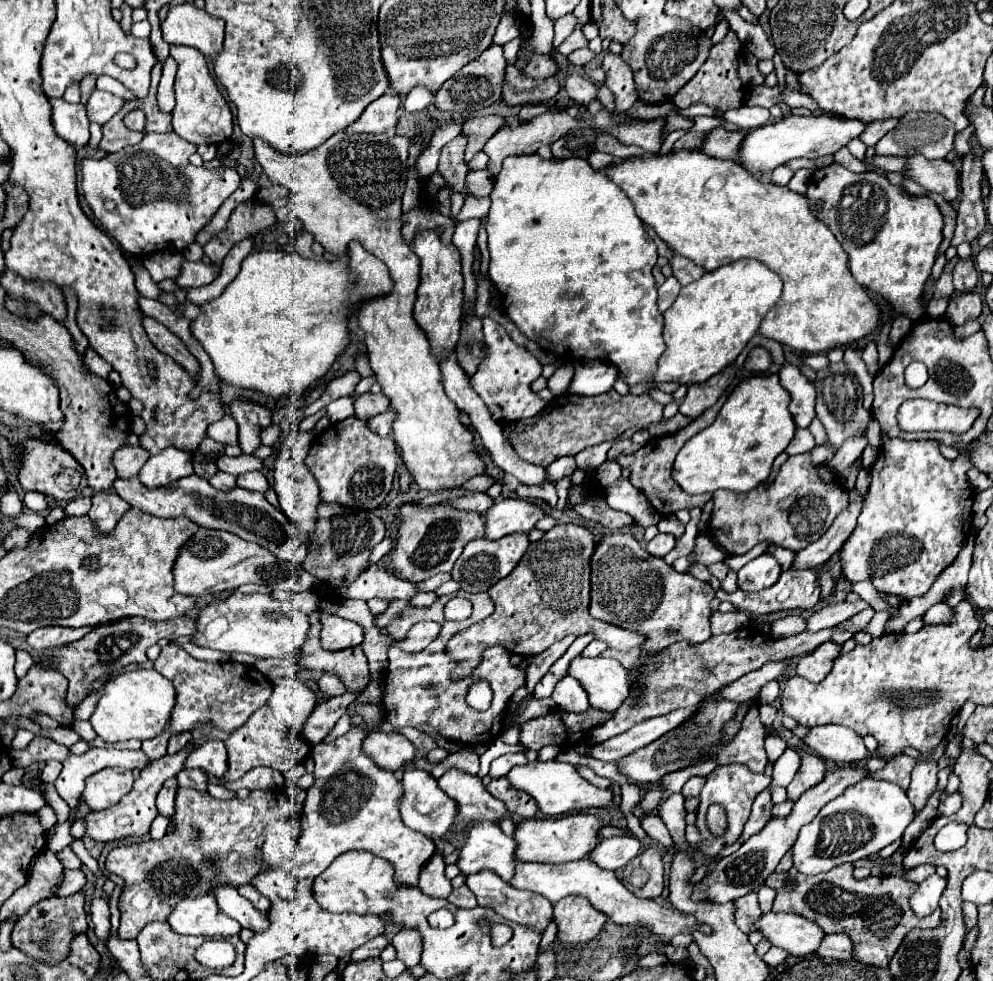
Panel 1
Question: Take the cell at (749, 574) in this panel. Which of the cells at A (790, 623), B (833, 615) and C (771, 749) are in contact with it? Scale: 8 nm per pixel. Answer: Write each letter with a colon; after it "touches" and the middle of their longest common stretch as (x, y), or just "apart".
A: apart
B: apart
C: apart

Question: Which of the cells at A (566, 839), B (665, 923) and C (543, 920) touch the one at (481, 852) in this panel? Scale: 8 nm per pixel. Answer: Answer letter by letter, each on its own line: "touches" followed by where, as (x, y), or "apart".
A: touches (514, 849)
B: touches (513, 872)
C: touches (489, 871)

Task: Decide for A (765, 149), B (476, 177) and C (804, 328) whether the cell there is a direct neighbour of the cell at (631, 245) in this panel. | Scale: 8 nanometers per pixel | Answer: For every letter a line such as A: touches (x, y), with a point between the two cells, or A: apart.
A: apart
B: touches (492, 185)
C: touches (626, 194)

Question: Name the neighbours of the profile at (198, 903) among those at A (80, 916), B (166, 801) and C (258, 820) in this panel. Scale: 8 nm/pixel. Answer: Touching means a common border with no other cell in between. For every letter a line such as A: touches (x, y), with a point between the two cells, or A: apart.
A: apart
B: apart
C: touches (182, 899)

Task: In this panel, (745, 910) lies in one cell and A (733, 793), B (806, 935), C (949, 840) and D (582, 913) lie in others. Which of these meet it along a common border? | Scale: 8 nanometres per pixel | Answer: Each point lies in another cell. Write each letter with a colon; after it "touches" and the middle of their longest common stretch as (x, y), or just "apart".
A: apart
B: touches (753, 922)
C: apart
D: apart

